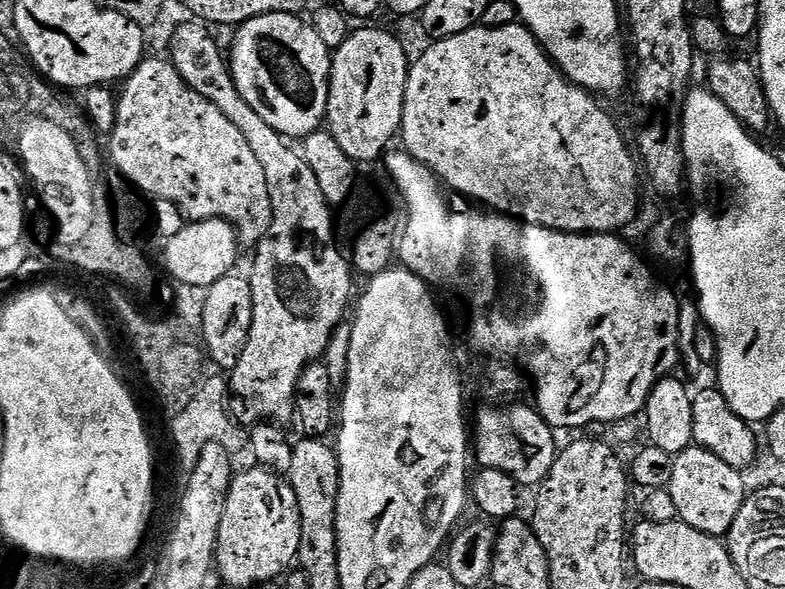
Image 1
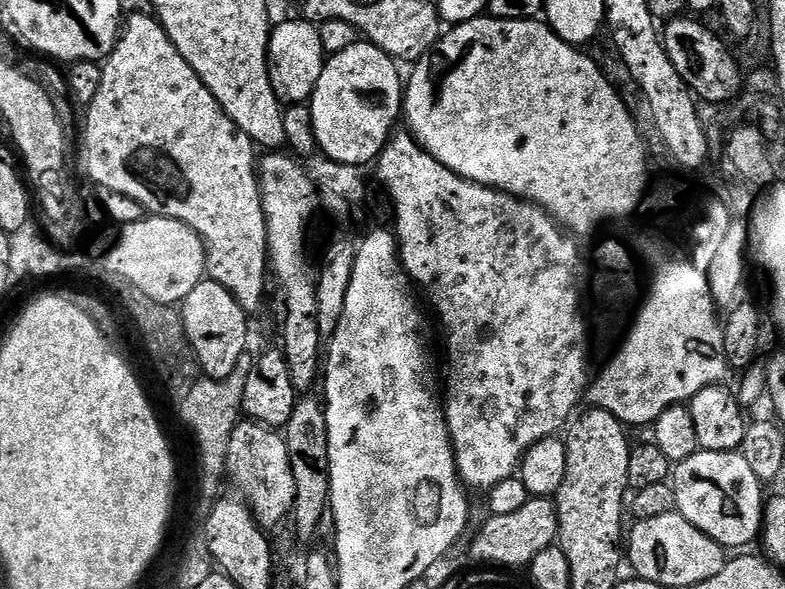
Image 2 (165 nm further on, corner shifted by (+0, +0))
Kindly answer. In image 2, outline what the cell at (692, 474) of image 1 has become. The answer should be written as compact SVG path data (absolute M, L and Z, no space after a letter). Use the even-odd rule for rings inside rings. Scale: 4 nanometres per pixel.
M697 450L693 456L675 465L670 483L680 515L685 516L698 530L702 530L702 534L718 542L721 548L744 550L755 536L757 539L761 535L766 495L761 481L750 470L749 463L739 451Z

